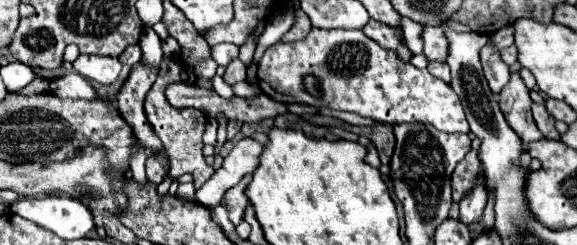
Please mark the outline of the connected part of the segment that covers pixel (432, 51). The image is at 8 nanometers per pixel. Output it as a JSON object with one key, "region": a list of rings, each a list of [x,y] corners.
{"region":[[[425,28],[423,30],[423,40],[425,40],[425,56],[427,60],[439,60],[445,62],[449,42],[445,40],[443,28]]]}

